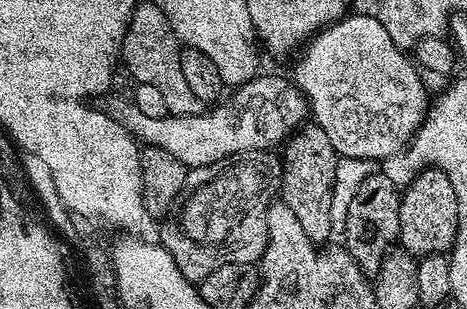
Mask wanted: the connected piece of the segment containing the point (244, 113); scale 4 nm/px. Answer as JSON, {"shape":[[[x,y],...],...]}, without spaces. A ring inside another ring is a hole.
{"shape":[[[261,73],[248,82],[237,87],[236,96],[214,109],[188,116],[164,115],[160,118],[149,117],[142,113],[133,101],[114,100],[106,106],[107,115],[113,117],[114,122],[125,128],[134,139],[147,147],[166,150],[175,155],[187,168],[199,168],[212,165],[218,161],[242,156],[262,145],[266,137],[283,143],[290,132],[299,129],[309,117],[309,104],[305,93],[302,93],[287,77],[276,74]],[[270,108],[274,113],[274,129],[262,128]]]}

